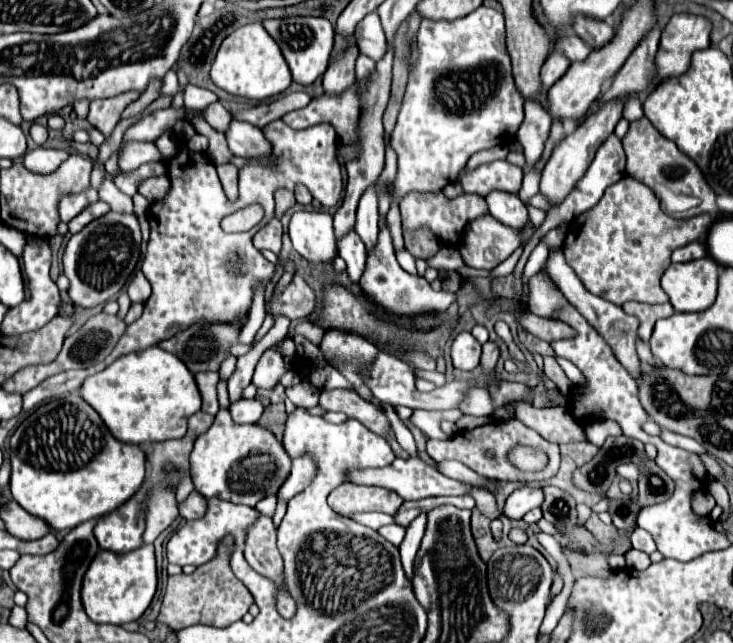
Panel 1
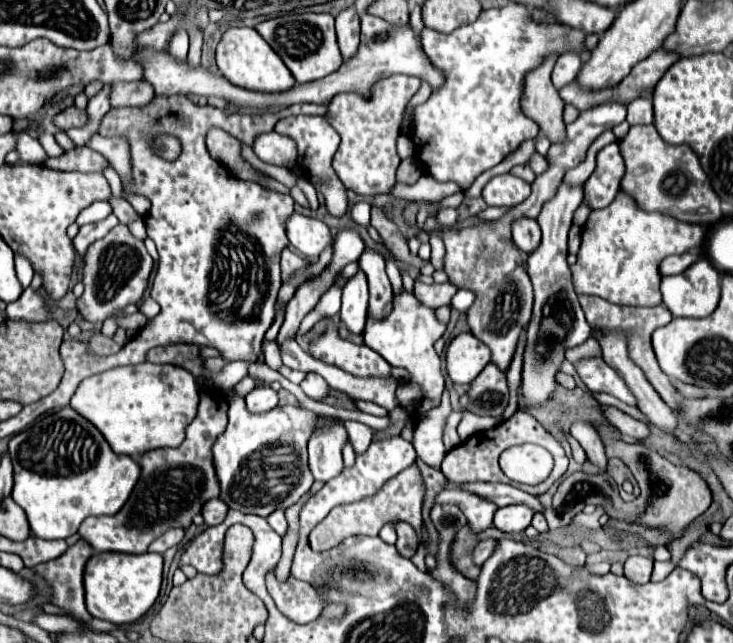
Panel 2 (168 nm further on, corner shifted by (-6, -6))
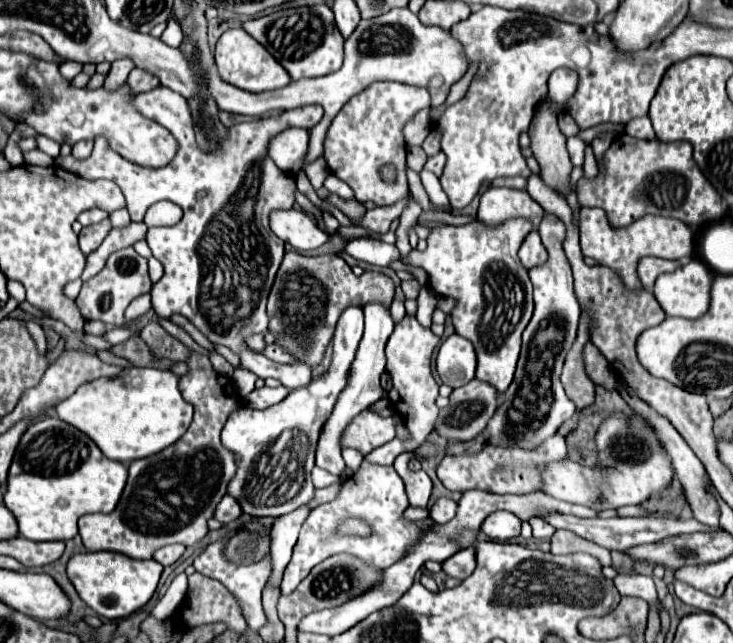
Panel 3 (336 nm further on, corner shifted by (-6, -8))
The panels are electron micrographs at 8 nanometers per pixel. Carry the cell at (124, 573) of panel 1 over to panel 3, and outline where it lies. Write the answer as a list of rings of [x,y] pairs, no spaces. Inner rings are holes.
[[[98,551],[98,553],[82,553],[74,555],[68,561],[68,577],[76,587],[80,599],[98,615],[110,621],[124,619],[144,607],[154,595],[158,581],[162,575],[162,565],[156,559],[136,561],[122,553]]]

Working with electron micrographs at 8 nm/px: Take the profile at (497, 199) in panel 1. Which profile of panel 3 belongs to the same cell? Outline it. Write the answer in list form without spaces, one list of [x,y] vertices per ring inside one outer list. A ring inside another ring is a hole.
[[[530,231],[526,235],[526,239],[522,241],[522,247],[520,247],[518,255],[520,255],[520,261],[524,263],[526,269],[530,269],[530,267],[546,261],[546,249],[544,249],[544,245],[540,241],[538,231]]]

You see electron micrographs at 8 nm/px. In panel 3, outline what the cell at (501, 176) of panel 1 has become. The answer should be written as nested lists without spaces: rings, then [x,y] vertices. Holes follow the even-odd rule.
[[[490,187],[480,197],[478,221],[486,225],[498,225],[512,217],[528,217],[538,227],[544,209],[528,195],[528,191],[510,187]]]

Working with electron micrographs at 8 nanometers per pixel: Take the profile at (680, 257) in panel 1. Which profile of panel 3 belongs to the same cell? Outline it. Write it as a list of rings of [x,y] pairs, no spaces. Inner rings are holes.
[[[646,257],[646,259],[640,259],[638,263],[638,275],[642,279],[642,285],[646,291],[652,291],[654,287],[654,281],[658,275],[662,273],[672,273],[680,267],[682,263],[680,261],[666,261],[666,259],[658,259],[658,257]]]

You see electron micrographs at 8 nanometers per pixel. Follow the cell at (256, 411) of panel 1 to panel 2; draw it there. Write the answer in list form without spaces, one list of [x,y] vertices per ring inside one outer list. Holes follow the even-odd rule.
[[[268,385],[256,387],[256,389],[252,389],[252,391],[246,395],[246,405],[248,405],[248,409],[254,411],[254,413],[274,409],[274,407],[278,405],[278,393],[276,393],[272,387],[268,387]]]

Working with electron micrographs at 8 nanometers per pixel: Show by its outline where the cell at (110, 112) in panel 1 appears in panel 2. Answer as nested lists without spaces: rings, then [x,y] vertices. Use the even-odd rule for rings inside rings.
[[[142,79],[142,81],[114,85],[110,93],[110,103],[112,107],[142,107],[150,103],[152,97],[154,97],[154,87],[146,79]]]

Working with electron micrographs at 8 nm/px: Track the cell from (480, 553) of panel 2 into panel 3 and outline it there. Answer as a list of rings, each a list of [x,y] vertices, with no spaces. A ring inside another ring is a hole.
[[[472,543],[470,547],[458,551],[456,555],[452,555],[450,559],[446,559],[442,563],[442,569],[456,579],[466,579],[474,569],[476,569],[476,545]]]

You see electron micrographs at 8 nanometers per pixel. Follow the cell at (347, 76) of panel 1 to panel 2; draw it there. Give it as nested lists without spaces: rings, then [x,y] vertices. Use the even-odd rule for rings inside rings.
[[[354,5],[336,15],[336,35],[342,57],[350,59],[358,51],[358,43],[360,43],[360,17]]]

